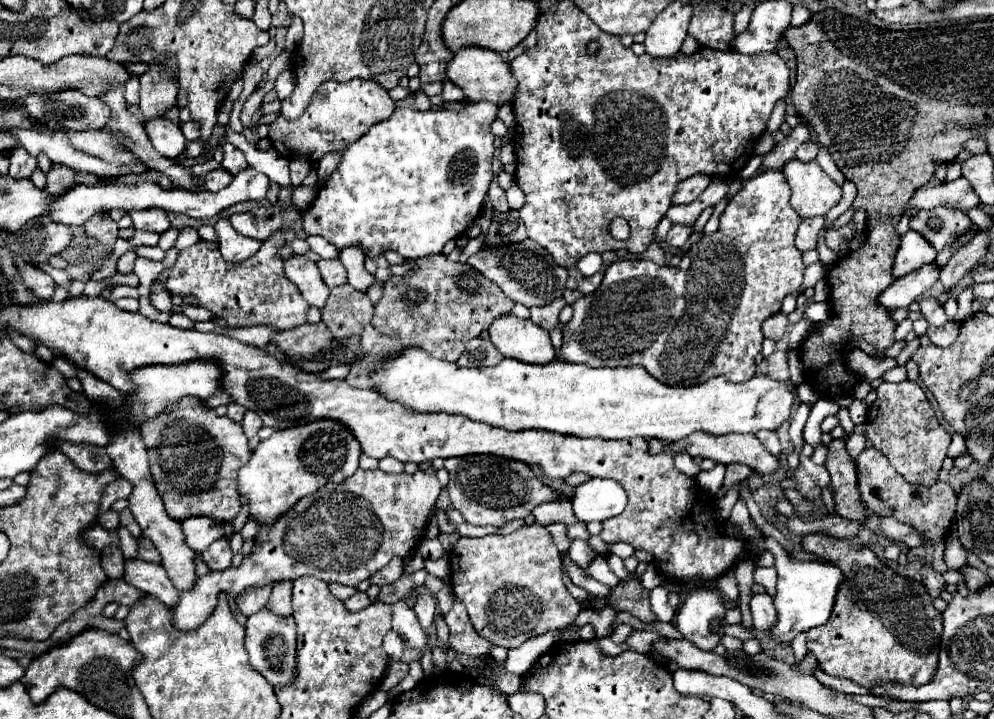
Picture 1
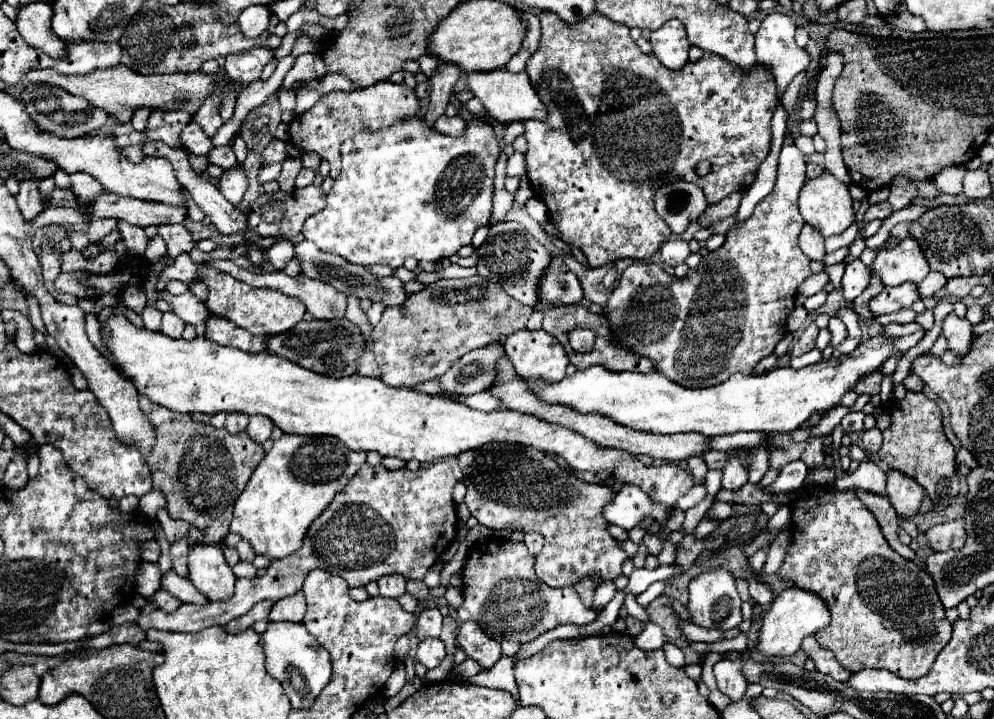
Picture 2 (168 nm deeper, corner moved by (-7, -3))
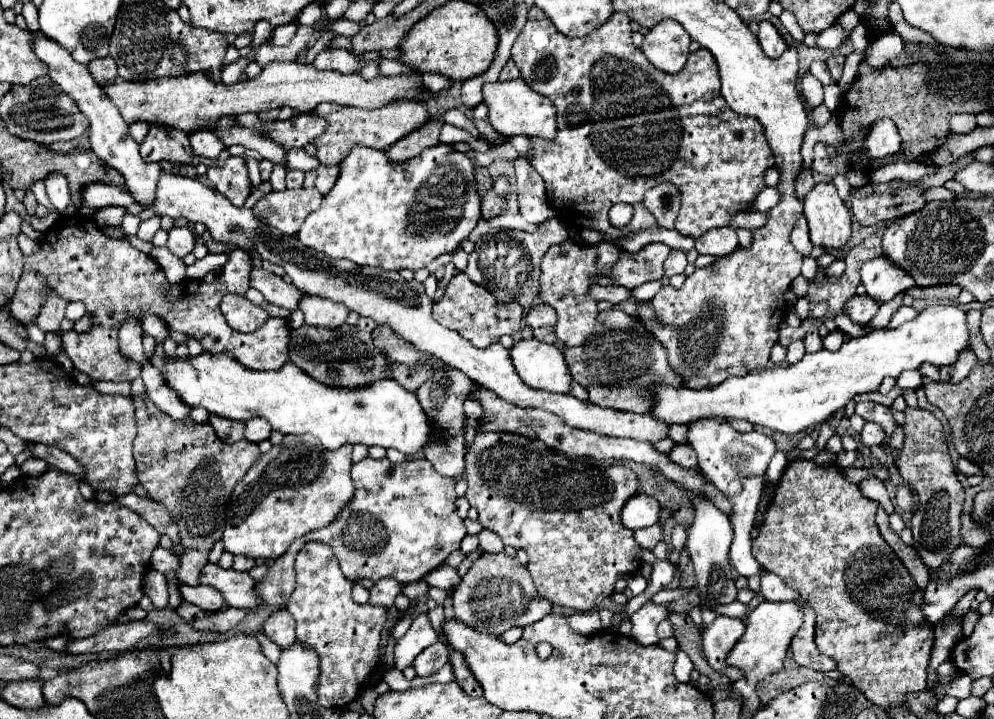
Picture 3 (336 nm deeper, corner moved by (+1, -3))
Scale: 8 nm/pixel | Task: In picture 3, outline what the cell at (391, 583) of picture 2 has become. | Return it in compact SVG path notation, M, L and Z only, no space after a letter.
M381 579L379 583L375 583L371 587L371 599L369 599L369 603L377 605L377 607L389 609L399 593L401 593L401 585L399 583L395 583L393 579Z

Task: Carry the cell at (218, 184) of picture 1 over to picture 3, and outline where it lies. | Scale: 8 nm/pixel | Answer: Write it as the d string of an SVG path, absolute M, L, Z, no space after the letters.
M229 157L223 167L209 167L207 171L209 181L213 187L227 195L227 199L235 207L243 207L247 201L253 185L249 181L249 171L247 171L247 161L245 157Z

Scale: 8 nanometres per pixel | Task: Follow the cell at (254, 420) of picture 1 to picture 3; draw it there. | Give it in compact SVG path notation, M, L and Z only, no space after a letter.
M261 417L249 419L249 421L245 423L245 439L251 441L251 443L261 443L261 441L269 439L271 431L273 431L271 425L269 425L265 419L261 419Z

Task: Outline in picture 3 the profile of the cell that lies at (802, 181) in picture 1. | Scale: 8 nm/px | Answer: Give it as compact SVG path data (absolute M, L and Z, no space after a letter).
M819 183L803 201L815 247L843 249L851 237L851 213L833 183Z

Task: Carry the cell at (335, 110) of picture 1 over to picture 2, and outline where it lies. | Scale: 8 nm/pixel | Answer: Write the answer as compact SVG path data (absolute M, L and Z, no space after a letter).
M379 81L367 89L357 89L357 91L331 91L323 95L311 109L309 109L309 119L305 121L307 125L289 129L289 137L295 149L307 153L313 151L327 159L331 163L331 177L335 179L341 171L341 157L339 157L339 147L345 139L353 137L359 131L379 131L383 127L389 127L391 123L399 123L399 119L405 119L407 115L415 115L419 109L419 99L415 93L399 83L391 81Z

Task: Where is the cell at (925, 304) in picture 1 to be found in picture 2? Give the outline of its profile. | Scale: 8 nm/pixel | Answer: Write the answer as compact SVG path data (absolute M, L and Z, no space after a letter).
M949 313L943 319L943 335L947 337L949 349L955 351L957 355L965 355L969 351L973 331L971 331L971 323L967 319L961 319L955 313Z

